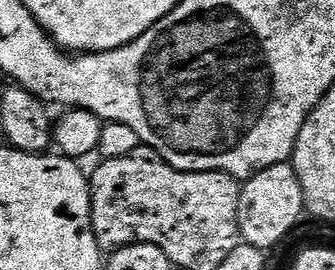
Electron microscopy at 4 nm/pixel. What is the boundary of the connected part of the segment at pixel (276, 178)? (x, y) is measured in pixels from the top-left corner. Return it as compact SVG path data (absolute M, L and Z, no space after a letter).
M291 163L270 166L243 181L238 202L240 239L255 248L269 250L291 234L292 227L305 212L302 182L298 182L298 174Z

